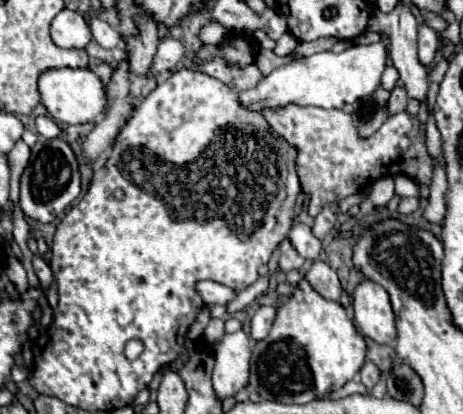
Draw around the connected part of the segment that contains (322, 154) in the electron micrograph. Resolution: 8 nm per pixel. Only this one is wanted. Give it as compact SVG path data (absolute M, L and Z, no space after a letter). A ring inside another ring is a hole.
M285 106L281 114L265 110L263 118L267 120L271 132L275 132L297 150L295 172L299 176L301 190L309 196L307 214L313 218L327 204L339 202L353 194L361 194L377 178L383 176L403 174L413 178L417 184L431 186L433 168L435 164L441 164L441 158L429 156L421 122L407 110L389 116L387 122L369 138L361 138L351 120L351 114L337 108L325 110L313 106Z

